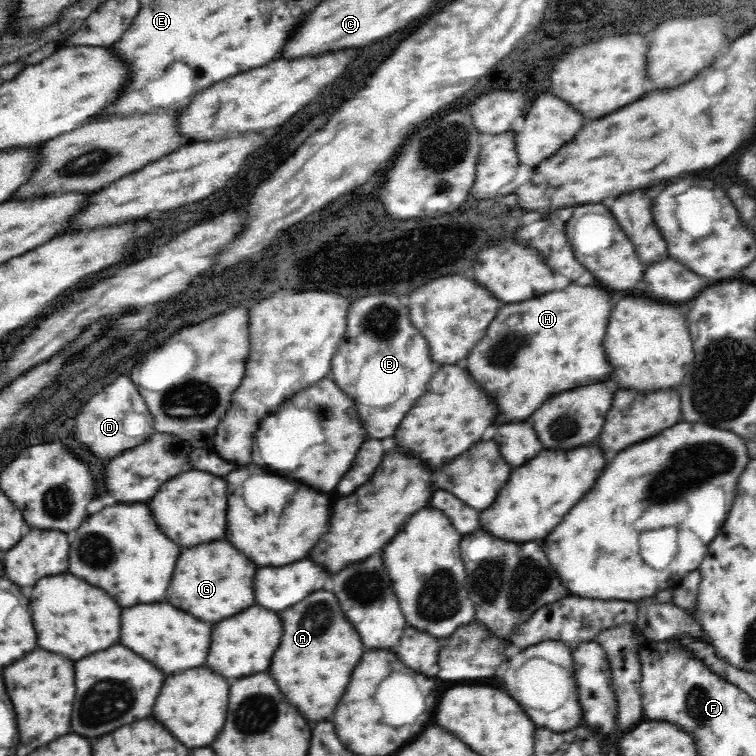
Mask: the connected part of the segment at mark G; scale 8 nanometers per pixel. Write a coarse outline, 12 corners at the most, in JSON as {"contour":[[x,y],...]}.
{"contour":[[228,542],[182,550],[166,600],[220,622],[254,604]]}

